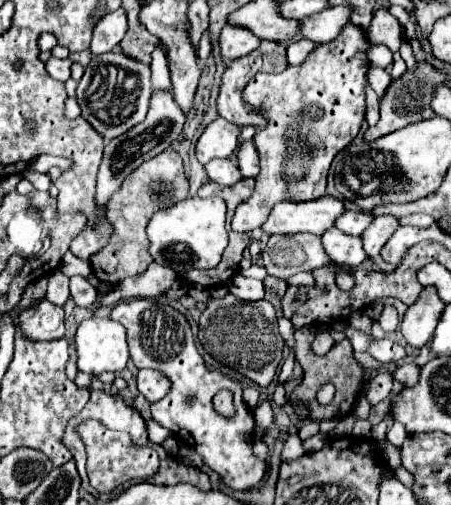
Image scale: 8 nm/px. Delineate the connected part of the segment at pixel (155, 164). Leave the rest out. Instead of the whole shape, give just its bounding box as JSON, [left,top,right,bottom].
[91,150,189,284]

